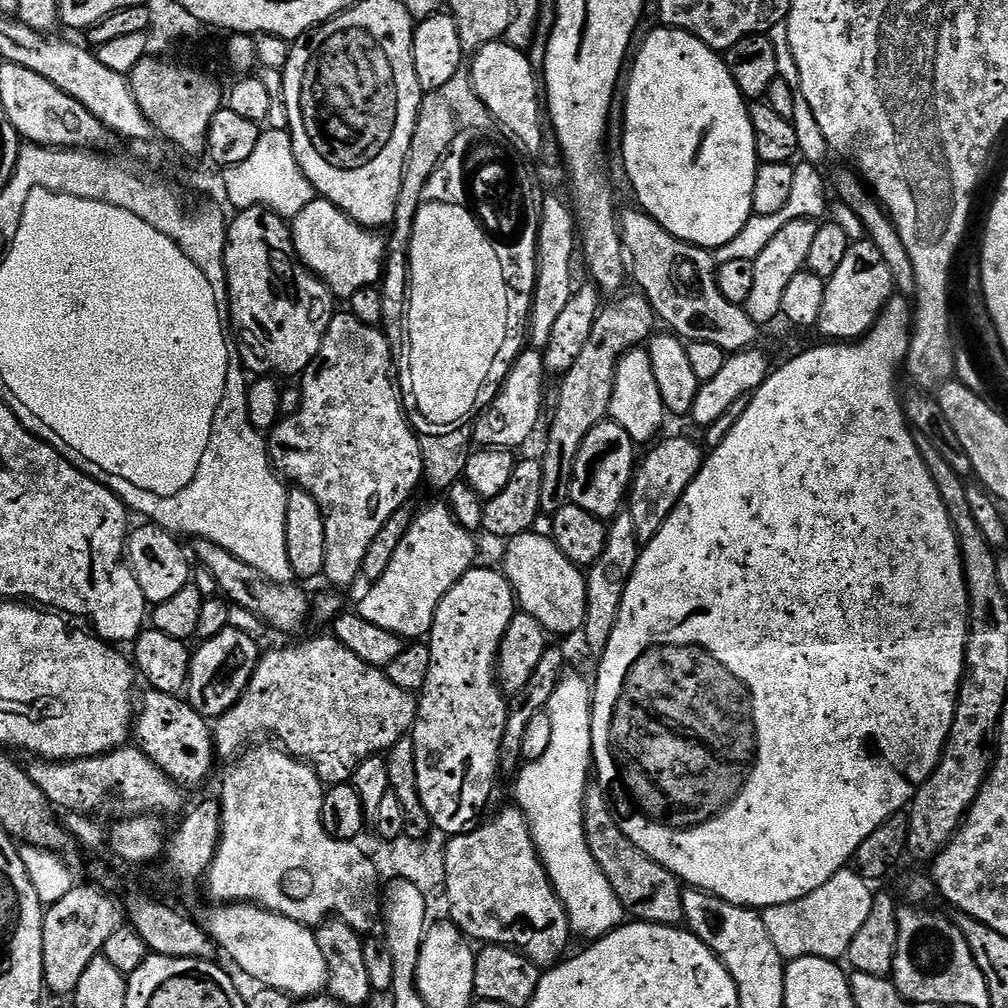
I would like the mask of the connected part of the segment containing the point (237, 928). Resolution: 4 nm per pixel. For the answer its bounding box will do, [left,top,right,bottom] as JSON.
[206,903,327,998]

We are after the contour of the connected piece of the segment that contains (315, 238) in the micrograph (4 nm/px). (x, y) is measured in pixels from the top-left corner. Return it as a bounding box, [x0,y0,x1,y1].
[290,198,388,302]

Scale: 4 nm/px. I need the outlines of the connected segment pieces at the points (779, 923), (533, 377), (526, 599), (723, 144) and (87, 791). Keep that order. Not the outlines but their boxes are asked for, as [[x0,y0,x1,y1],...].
[[763,866,874,961],[474,350,546,450],[504,531,588,636],[624,26,758,250],[27,746,185,814]]

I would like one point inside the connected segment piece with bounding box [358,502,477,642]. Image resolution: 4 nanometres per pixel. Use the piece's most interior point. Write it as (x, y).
(437, 552)

